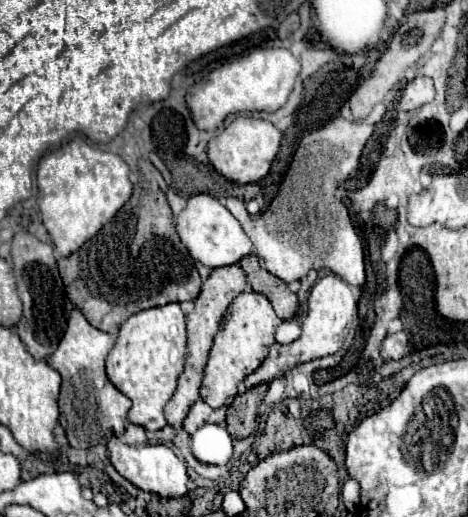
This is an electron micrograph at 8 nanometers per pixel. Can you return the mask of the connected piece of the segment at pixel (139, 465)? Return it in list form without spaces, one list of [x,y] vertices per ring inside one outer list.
[[[112,437],[108,441],[108,455],[110,455],[110,461],[116,467],[116,471],[142,491],[150,491],[160,497],[184,497],[188,493],[186,485],[188,485],[190,477],[186,471],[186,463],[182,459],[178,459],[176,453],[166,445],[132,447],[132,445],[126,445],[120,439]]]

